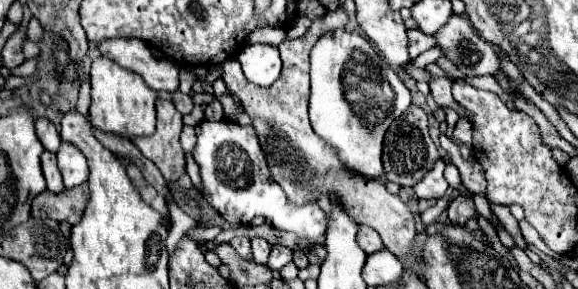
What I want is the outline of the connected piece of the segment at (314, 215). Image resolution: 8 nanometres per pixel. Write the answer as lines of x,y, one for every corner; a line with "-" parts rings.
202,121
196,125
196,149
194,159
202,175
202,195
206,201
228,221
248,225
256,215
262,215
272,221
280,231
296,233
300,239
306,239
310,247
318,245
318,239
326,231
326,213
318,207
316,201
304,205
292,203
282,187
270,179
270,169
266,155
260,147
254,127
242,127
236,121

